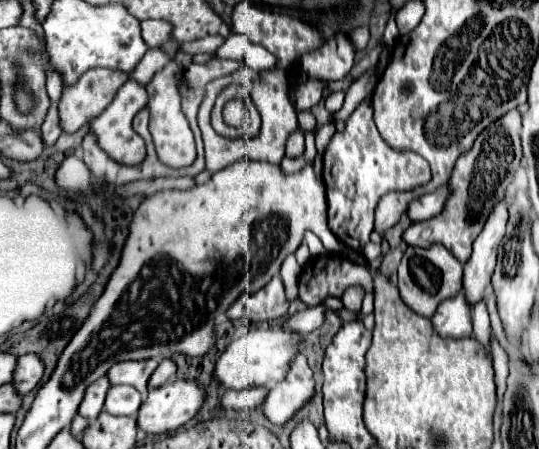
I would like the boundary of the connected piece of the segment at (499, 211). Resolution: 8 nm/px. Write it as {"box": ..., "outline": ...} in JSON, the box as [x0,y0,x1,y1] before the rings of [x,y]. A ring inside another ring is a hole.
{"box":[463,202,509,306],"outline":[[[497,202],[483,232],[475,240],[473,256],[463,268],[463,292],[469,306],[475,306],[485,298],[485,286],[491,282],[497,262],[497,248],[505,236],[509,202]]]}

